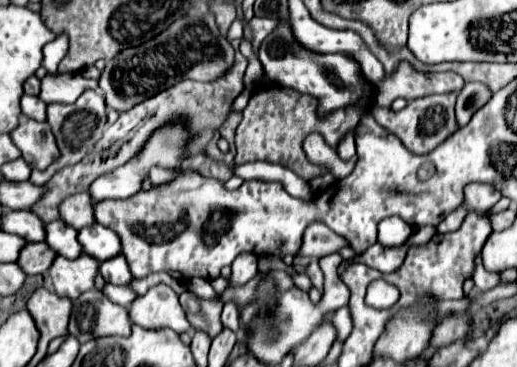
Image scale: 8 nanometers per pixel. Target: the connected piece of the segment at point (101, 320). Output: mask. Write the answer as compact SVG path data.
M93 289L73 301L69 335L81 343L95 337L129 337L131 319L125 307L111 303L101 291Z

